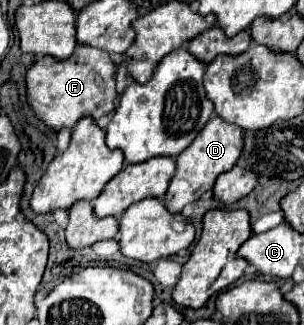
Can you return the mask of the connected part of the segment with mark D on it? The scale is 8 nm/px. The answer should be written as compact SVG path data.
M219 116L211 118L211 122L205 124L201 134L197 134L197 138L193 140L193 146L189 146L189 150L185 150L185 154L179 154L175 158L177 170L175 170L175 174L169 182L169 190L163 198L165 208L171 214L179 214L187 204L199 200L199 196L203 192L213 188L219 174L223 174L235 166L237 158L241 156L241 150L243 150L243 130L239 126L229 126L229 122L225 122Z

